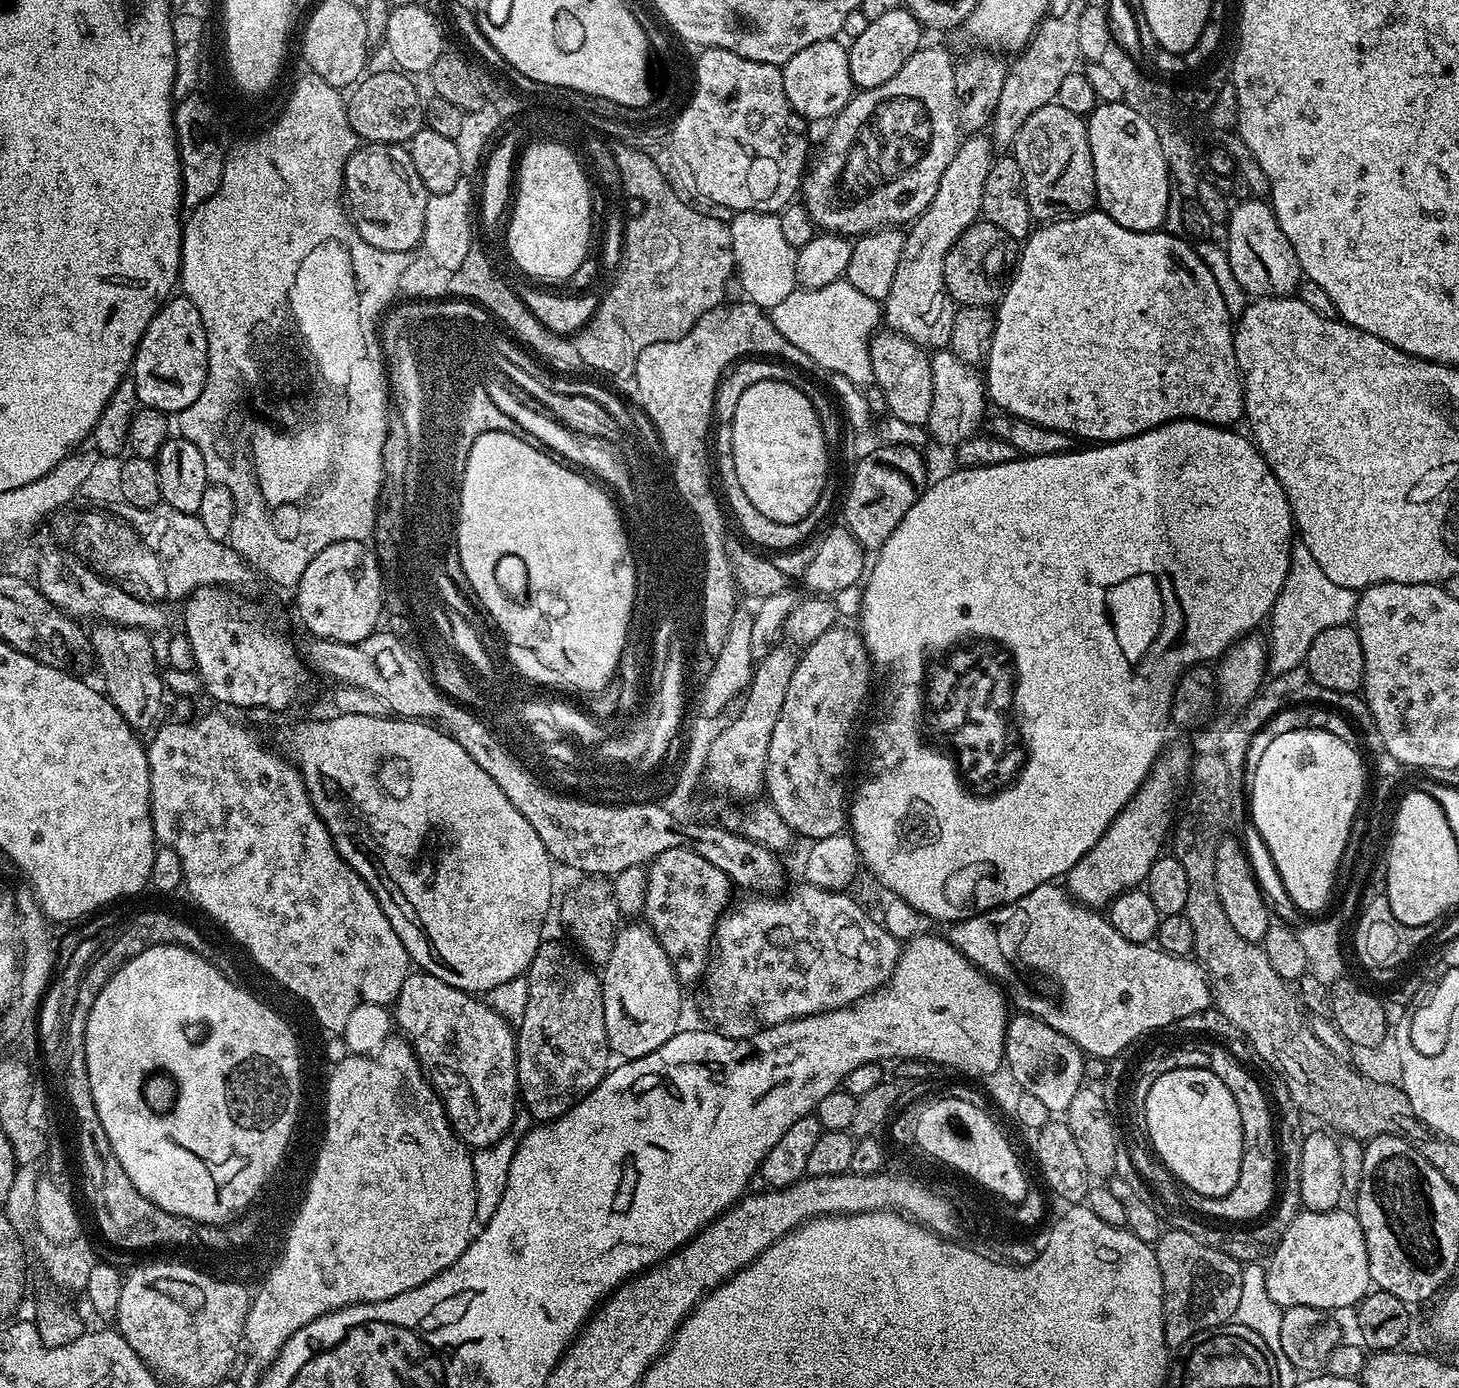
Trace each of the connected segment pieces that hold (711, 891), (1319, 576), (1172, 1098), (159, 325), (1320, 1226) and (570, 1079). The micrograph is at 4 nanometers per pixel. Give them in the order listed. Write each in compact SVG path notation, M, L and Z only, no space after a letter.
M678 848L661 852L647 865L647 874L643 923L656 935L657 942L675 965L679 979L699 981L714 948L716 921L733 899L734 885L726 874L694 858L691 851Z
M1293 543L1290 570L1272 607L1272 629L1269 630L1268 636L1266 635L1267 671L1272 676L1281 676L1301 667L1308 659L1308 651L1314 638L1318 638L1322 630L1330 630L1330 626L1342 626L1355 617L1357 599L1357 589L1330 582L1330 578L1326 578L1322 571L1322 566L1314 562L1310 550L1306 550L1302 543Z
M1206 1066L1172 1069L1162 1074L1150 1088L1142 1109L1146 1135L1154 1138L1153 1150L1170 1166L1188 1180L1188 1188L1203 1196L1225 1196L1234 1190L1242 1166L1242 1118L1234 1103L1234 1094L1222 1086L1222 1081Z
M183 294L173 295L154 314L150 326L142 334L136 352L132 355L130 378L134 382L136 399L143 407L153 408L165 414L179 414L186 410L192 402L197 401L198 394L202 394L207 378L206 330L202 326L202 318L198 314L198 306L190 302L190 298Z
M1346 1208L1302 1210L1269 1257L1265 1272L1270 1298L1283 1309L1300 1305L1327 1312L1352 1308L1372 1288L1365 1235L1355 1213Z
M545 939L526 971L530 998L526 998L526 1010L516 1032L516 1086L523 1111L529 1112L536 1122L557 1120L566 1114L579 1100L586 1098L590 1090L597 1088L610 1071L601 977L592 973L593 969L568 948L563 948L556 940Z

